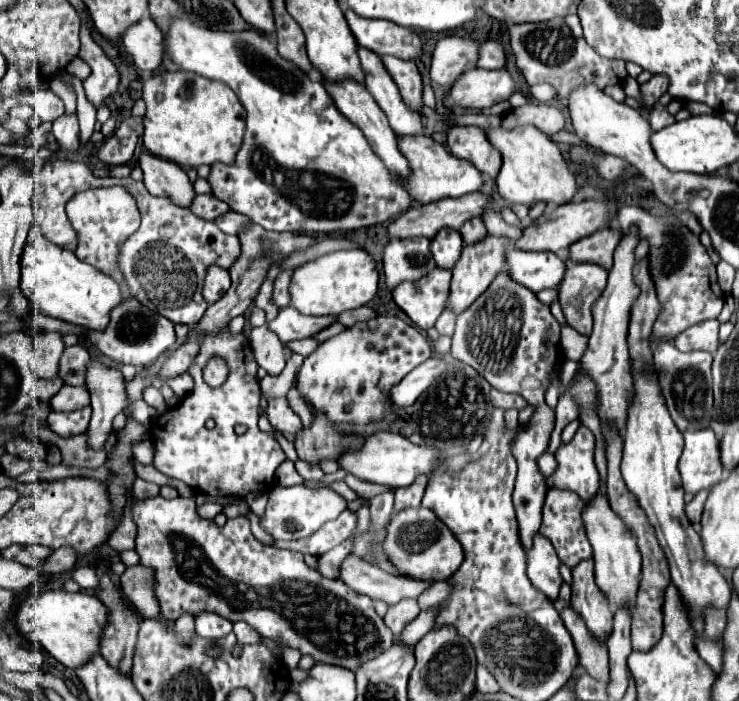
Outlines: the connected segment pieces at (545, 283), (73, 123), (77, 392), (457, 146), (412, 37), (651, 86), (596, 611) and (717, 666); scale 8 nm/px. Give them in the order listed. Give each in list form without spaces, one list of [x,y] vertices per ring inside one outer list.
[[[510,246],[506,252],[506,262],[510,276],[532,292],[558,288],[566,272],[562,258],[552,252],[520,252]]]
[[[64,114],[52,124],[52,134],[64,152],[78,152],[80,132],[78,132],[78,114]]]
[[[62,386],[62,390],[50,400],[56,412],[72,412],[90,404],[90,392],[86,386]]]
[[[454,126],[448,132],[448,148],[456,158],[472,162],[482,174],[496,178],[500,172],[502,156],[488,142],[486,132],[478,126]]]
[[[346,10],[346,20],[356,36],[356,42],[378,56],[392,54],[402,60],[416,60],[422,54],[422,40],[410,28],[392,24],[388,20],[360,18],[350,10]]]
[[[652,76],[646,84],[640,86],[642,88],[642,96],[644,96],[644,104],[654,106],[658,102],[658,98],[668,90],[668,78],[666,76]]]
[[[582,560],[572,568],[572,608],[580,612],[588,630],[604,642],[604,636],[612,632],[612,610],[608,598],[596,588],[594,562]]]
[[[698,640],[696,648],[698,648],[698,654],[702,656],[702,660],[718,674],[722,670],[722,640],[718,640],[718,642]]]

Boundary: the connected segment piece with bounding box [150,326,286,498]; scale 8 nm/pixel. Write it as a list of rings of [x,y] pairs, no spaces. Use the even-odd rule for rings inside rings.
[[[228,326],[224,328],[224,332],[220,332],[220,336],[210,336],[208,340],[204,340],[190,368],[194,390],[184,400],[180,400],[178,406],[160,414],[150,426],[150,438],[154,438],[156,450],[152,466],[162,474],[178,478],[190,488],[210,496],[244,498],[250,492],[272,486],[274,472],[286,460],[286,456],[280,444],[258,428],[260,386],[256,372],[258,364],[252,356],[248,338],[242,332],[232,334]],[[214,356],[224,358],[230,366],[228,380],[220,388],[210,388],[202,380],[202,368]],[[208,418],[216,422],[212,430],[206,428]],[[238,422],[248,426],[248,432],[244,436],[238,436],[234,432],[234,424]]]

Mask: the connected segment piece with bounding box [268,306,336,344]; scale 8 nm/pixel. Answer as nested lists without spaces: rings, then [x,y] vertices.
[[[288,306],[288,308],[282,308],[280,314],[268,326],[286,344],[292,340],[316,336],[320,330],[324,330],[326,326],[330,326],[334,322],[336,322],[334,316],[304,316],[304,314],[296,312],[296,308]]]

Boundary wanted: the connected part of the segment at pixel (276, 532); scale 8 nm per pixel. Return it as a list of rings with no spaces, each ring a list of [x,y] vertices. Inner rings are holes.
[[[304,484],[290,486],[290,488],[276,486],[268,496],[268,508],[262,518],[262,526],[274,538],[298,540],[298,538],[306,538],[306,536],[314,534],[322,524],[326,524],[328,520],[334,520],[344,510],[346,510],[346,500],[338,492],[334,492],[332,488],[314,490]]]

